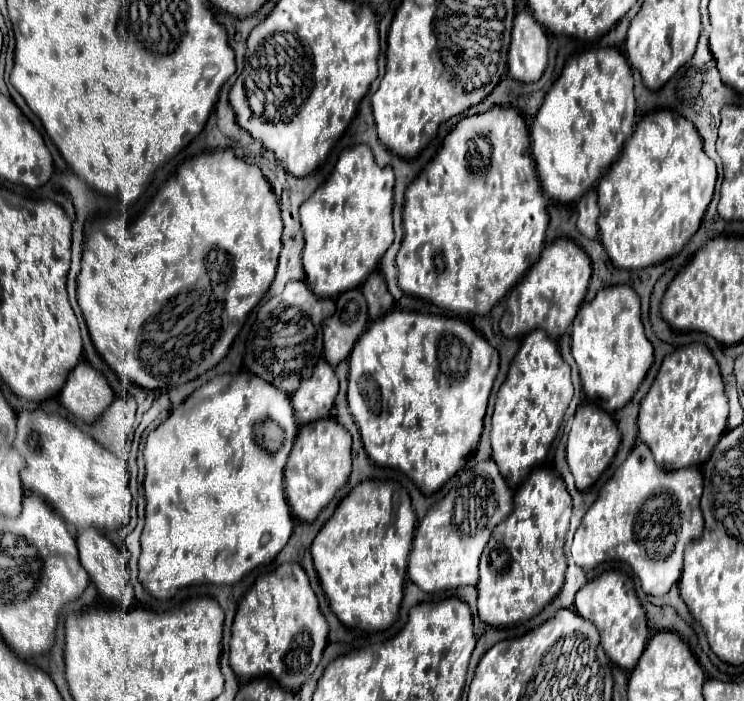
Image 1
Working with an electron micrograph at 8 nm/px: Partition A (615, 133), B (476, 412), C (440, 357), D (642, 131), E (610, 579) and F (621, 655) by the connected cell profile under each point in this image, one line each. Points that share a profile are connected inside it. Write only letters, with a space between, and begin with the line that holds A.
A
B C
D
E F

